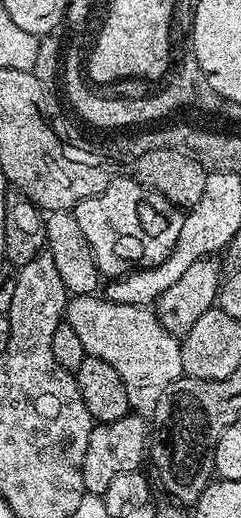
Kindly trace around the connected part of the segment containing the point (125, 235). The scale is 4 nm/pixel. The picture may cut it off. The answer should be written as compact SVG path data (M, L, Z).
M117 177L96 197L88 197L74 206L73 213L84 237L88 237L88 245L92 249L92 257L96 257L99 276L121 277L132 271L141 271L144 267L160 265L172 253L176 245L176 237L180 237L180 229L186 220L183 208L176 206L168 197L148 189L139 183L137 178Z

